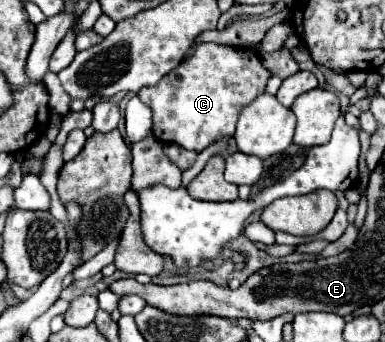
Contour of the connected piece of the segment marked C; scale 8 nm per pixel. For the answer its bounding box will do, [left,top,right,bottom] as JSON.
[137,44,271,152]

